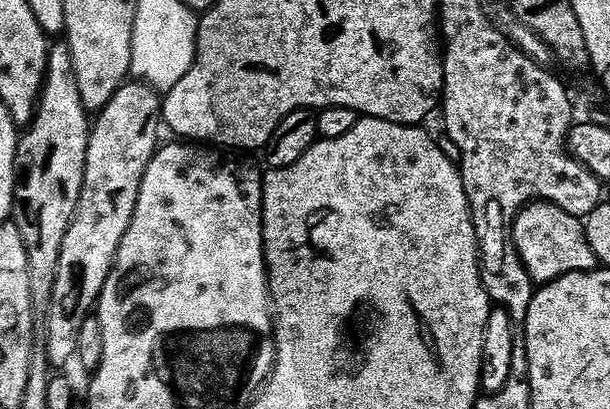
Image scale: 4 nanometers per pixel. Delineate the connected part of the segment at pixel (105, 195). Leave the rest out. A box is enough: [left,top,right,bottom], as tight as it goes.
[42,80,162,368]

